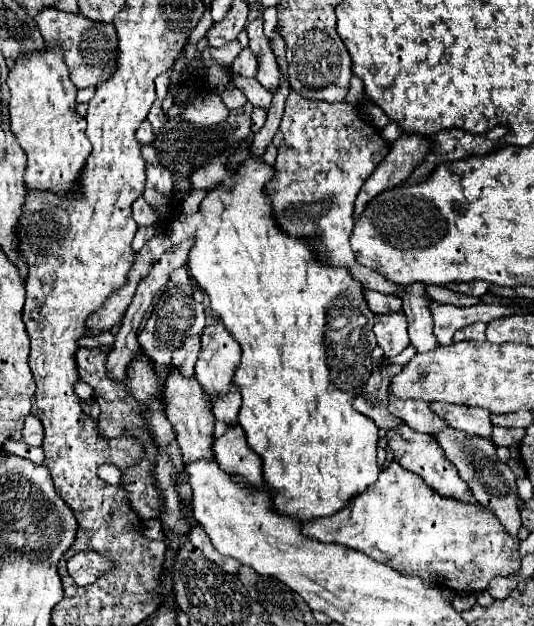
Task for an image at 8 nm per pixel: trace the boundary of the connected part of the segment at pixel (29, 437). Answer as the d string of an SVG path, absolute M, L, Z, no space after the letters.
M28 415L24 421L24 429L22 429L22 441L34 447L40 447L42 437L44 437L44 431L42 431L40 419L36 415Z

